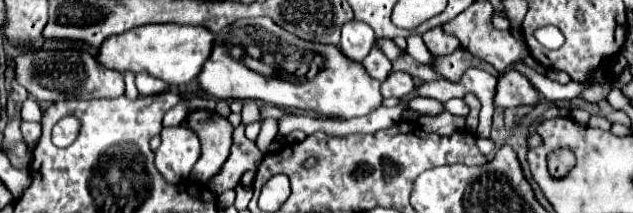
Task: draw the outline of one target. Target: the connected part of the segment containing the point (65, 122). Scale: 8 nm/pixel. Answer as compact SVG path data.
M65 117L53 127L53 143L57 147L71 145L79 135L79 121L75 117Z

